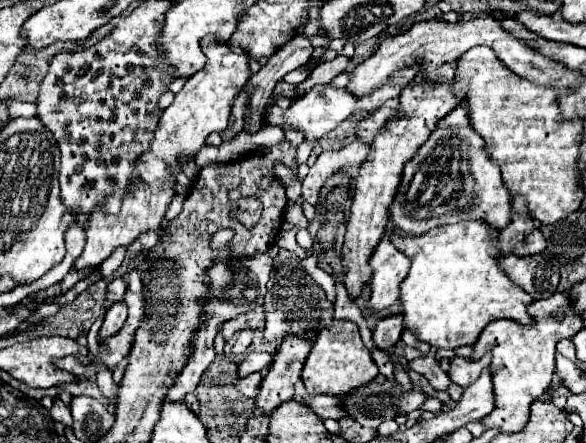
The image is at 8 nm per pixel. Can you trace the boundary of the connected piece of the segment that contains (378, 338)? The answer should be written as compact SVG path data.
M399 314L389 316L375 326L373 342L381 350L391 350L401 340L401 332L403 332L403 318L399 318Z

